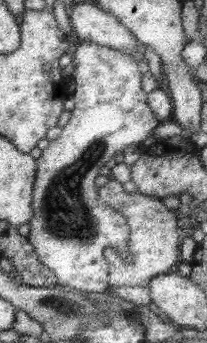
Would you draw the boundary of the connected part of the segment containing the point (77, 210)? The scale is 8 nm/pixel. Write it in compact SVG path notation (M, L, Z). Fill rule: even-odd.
M88 42L79 43L69 68L74 107L70 111L67 123L55 139L41 150L36 160L36 179L32 190L33 218L29 221L30 232L28 243L33 247L37 258L56 276L56 283L67 288L87 291L89 293L105 292L108 285L108 262L104 257L104 249L112 248L119 258L130 261L127 251L130 234L123 215L104 206L97 199L95 183L93 183L99 167L110 159L117 151L123 151L128 145L140 144L151 135L151 130L159 121L149 106L145 106L145 93L139 87L139 69L131 55Z

